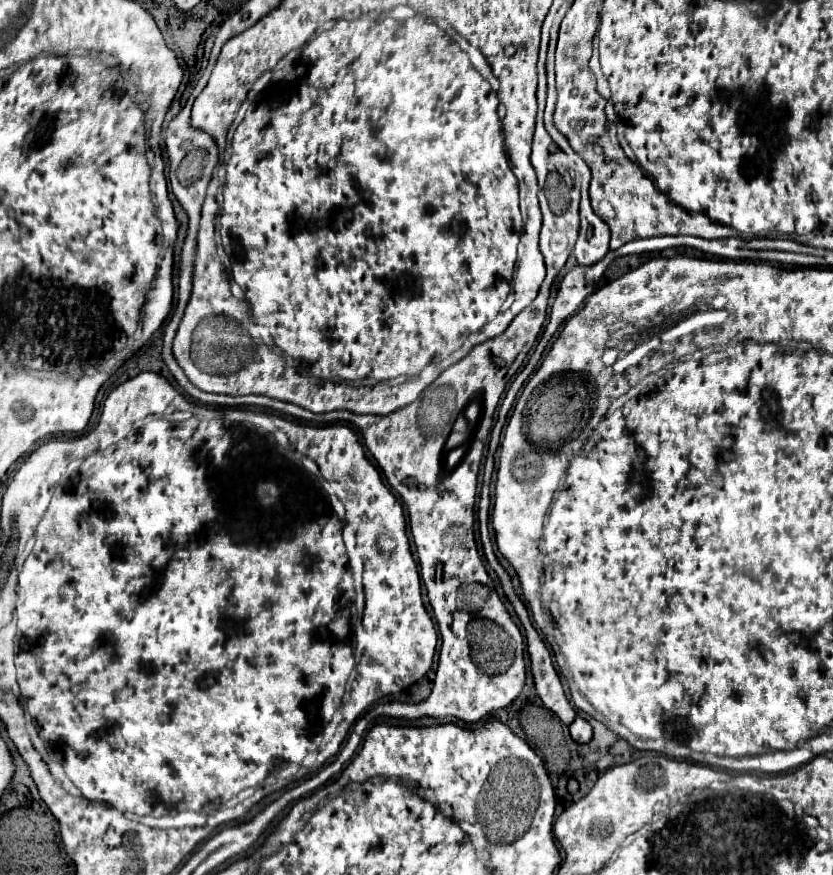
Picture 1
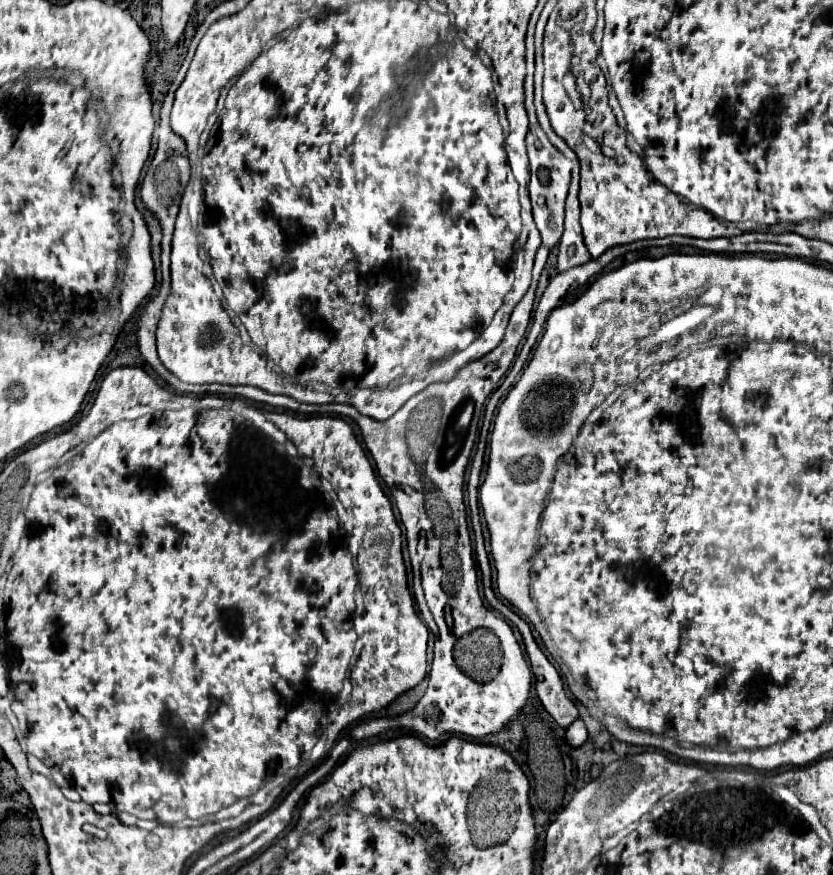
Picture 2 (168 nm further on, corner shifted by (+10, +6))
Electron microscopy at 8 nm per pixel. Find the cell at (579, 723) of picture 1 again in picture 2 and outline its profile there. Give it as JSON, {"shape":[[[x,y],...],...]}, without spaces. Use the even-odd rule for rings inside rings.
{"shape":[[[577,719],[569,729],[567,729],[567,743],[571,747],[581,747],[587,741],[587,729],[581,719]]]}

